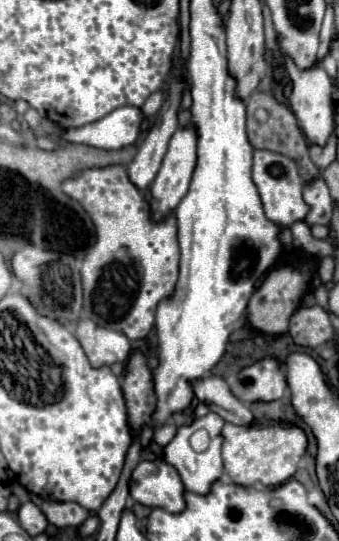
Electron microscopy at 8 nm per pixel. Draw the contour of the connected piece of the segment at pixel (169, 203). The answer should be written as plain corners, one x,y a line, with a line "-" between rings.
193,125
187,127
179,127
171,141
169,141
169,149
165,153
165,159
161,163
161,169
149,189
151,195
151,213
155,221
161,221
165,215
169,215
171,211
175,211
175,207
179,205
179,201
183,199
183,195
187,193
189,181
191,181
191,173
195,169
195,161
197,161
197,129

